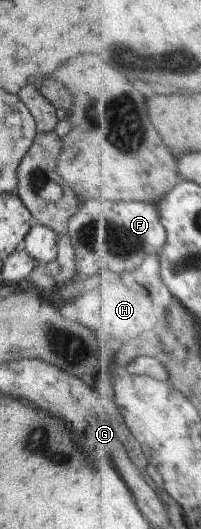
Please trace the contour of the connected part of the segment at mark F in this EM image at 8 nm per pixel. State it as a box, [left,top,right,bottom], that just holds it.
[68,202,167,275]

